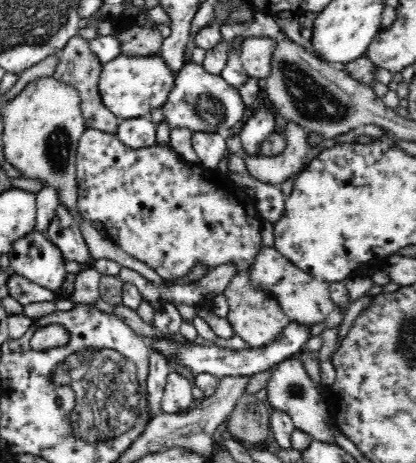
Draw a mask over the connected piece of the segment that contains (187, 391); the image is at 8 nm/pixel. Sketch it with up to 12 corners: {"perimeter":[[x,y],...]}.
{"perimeter":[[171,372],[160,412],[184,413],[192,406],[190,380]]}

